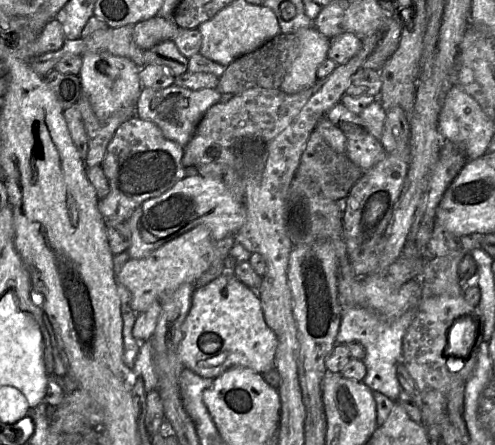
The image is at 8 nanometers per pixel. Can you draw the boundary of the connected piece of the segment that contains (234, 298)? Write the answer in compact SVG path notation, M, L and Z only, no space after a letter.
M224 273L194 292L191 309L181 326L178 346L178 355L185 369L212 379L235 367L247 367L264 374L276 367L277 348L278 339L264 319L257 292L242 283L234 273Z

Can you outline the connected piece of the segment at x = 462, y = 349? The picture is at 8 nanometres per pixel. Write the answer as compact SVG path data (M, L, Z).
M461 317L451 326L445 354L448 357L468 358L477 345L479 327L472 317Z

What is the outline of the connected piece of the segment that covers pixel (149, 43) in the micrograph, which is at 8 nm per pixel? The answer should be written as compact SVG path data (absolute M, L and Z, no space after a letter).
M154 16L133 26L133 38L138 47L150 49L165 40L173 40L179 26L171 18Z

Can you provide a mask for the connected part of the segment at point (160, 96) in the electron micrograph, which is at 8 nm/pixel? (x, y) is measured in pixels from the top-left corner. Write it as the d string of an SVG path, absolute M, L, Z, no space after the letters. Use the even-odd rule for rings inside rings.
M172 84L161 89L153 89L142 87L136 103L136 116L144 120L149 120L156 124L164 136L179 144L181 147L186 147L190 142L199 122L201 121L207 110L221 101L222 93L216 88L203 88L199 90L191 90L184 87Z

